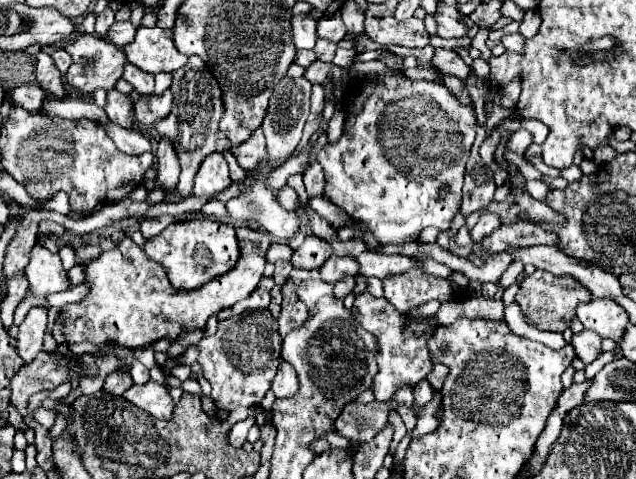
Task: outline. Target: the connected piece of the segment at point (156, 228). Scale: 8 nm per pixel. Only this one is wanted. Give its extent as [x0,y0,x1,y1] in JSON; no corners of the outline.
[140,216,178,240]

